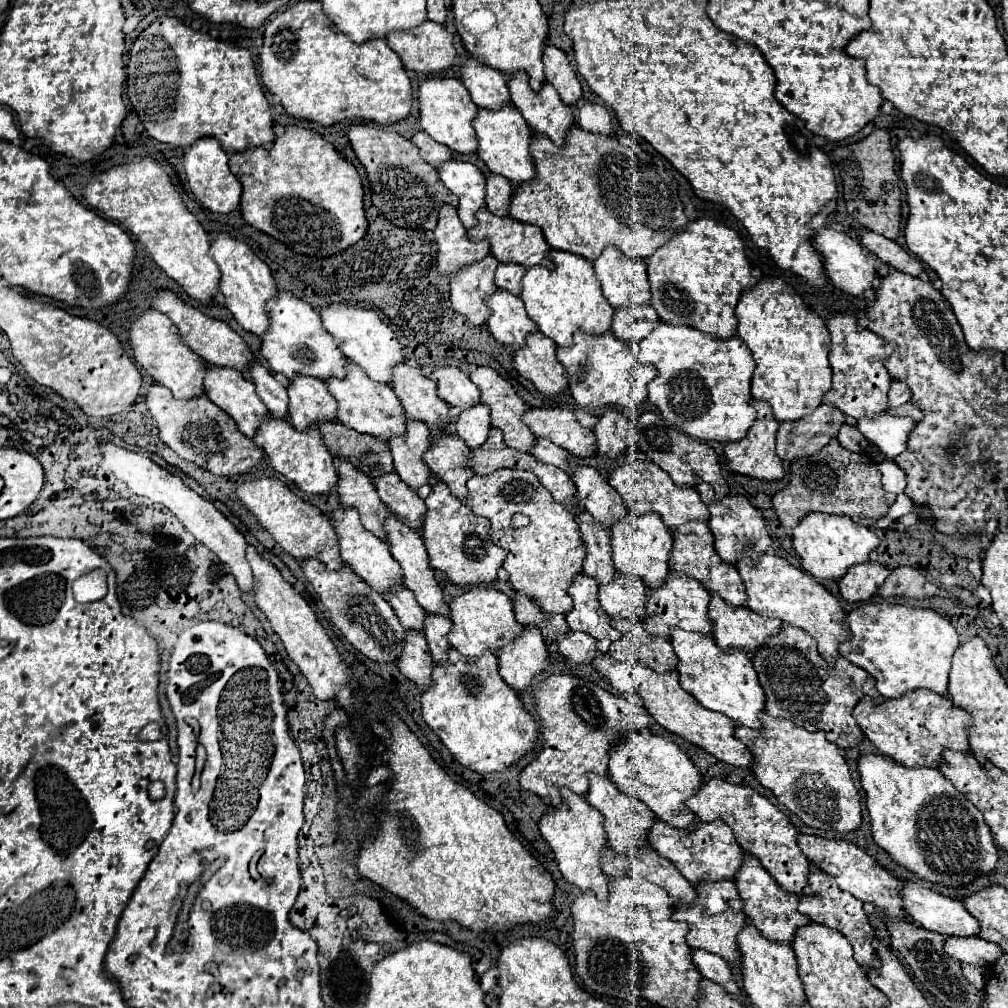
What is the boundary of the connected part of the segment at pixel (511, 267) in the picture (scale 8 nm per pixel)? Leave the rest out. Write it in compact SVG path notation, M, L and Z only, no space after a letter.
M498 264L494 284L498 288L510 290L510 294L514 294L514 296L520 296L520 292L522 292L522 276L524 274L526 274L524 266L518 266L518 264Z

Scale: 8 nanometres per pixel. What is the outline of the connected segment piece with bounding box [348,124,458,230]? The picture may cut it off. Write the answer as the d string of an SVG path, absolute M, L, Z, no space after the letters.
M354 124L348 130L350 144L368 172L372 186L372 204L398 228L434 230L438 210L444 204L458 206L458 198L438 178L438 172L418 156L418 148L396 132L386 132L372 124Z

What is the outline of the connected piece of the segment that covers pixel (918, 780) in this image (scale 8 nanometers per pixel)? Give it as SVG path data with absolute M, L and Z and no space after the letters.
M862 754L858 762L862 788L866 792L866 806L872 822L872 838L884 848L892 860L910 870L918 880L942 884L948 888L964 888L982 874L992 874L998 862L998 848L982 814L972 802L960 794L938 768L906 768L892 758L880 754Z

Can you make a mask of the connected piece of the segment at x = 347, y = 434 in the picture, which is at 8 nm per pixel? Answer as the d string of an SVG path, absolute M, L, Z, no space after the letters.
M320 422L318 430L328 452L336 458L348 458L352 466L376 482L378 472L394 472L390 448L374 436L358 434L340 422Z

